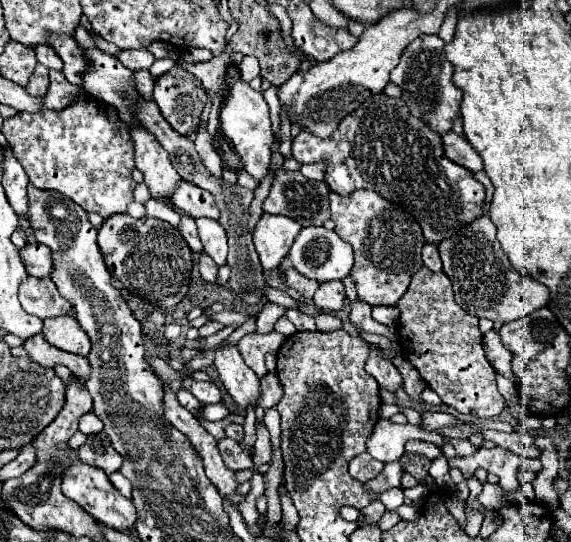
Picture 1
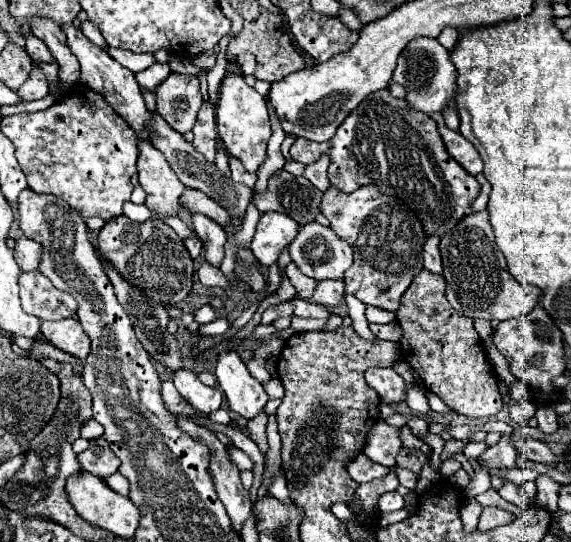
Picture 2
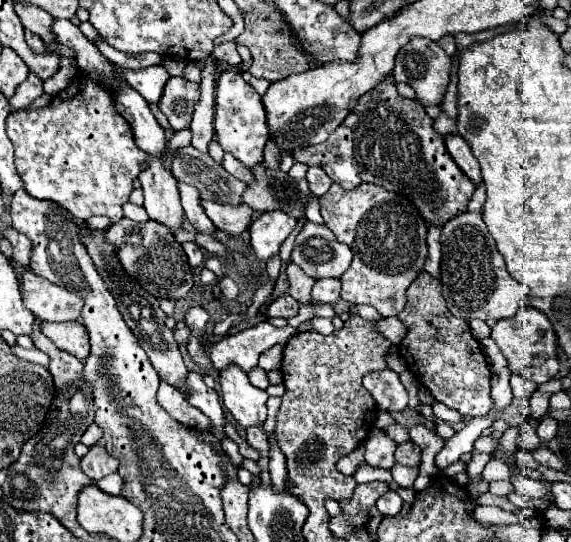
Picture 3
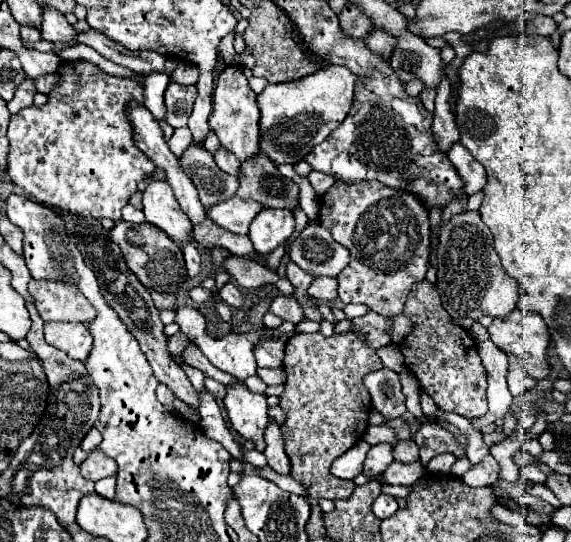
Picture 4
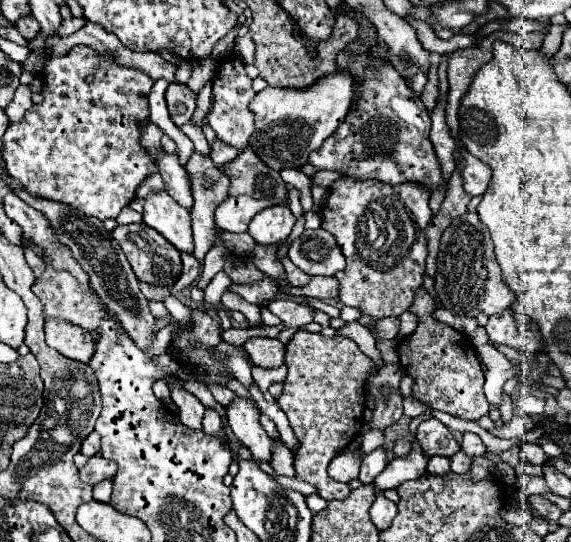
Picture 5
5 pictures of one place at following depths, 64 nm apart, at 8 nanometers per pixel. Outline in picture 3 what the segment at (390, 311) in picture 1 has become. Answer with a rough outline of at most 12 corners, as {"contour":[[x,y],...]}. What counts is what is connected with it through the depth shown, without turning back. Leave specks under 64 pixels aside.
{"contour":[[354,305],[351,314],[371,322],[383,317],[370,305]]}

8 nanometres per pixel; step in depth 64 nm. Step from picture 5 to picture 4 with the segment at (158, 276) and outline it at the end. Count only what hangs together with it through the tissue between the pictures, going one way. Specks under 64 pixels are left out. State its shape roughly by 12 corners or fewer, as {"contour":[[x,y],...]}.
{"contour":[[120,220],[110,236],[148,290],[178,294],[182,248],[148,222]]}

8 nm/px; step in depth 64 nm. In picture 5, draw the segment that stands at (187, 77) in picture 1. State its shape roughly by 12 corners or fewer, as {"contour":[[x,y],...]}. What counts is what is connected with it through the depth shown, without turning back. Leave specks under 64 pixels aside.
{"contour":[[184,84],[168,86],[170,118],[182,126],[192,118],[196,92]]}

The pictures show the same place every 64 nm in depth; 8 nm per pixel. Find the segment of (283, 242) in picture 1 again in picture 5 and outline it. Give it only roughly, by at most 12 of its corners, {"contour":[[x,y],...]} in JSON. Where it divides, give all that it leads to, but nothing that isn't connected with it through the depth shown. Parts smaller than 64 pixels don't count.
{"contour":[[286,204],[252,218],[248,232],[260,246],[280,244],[296,218]]}

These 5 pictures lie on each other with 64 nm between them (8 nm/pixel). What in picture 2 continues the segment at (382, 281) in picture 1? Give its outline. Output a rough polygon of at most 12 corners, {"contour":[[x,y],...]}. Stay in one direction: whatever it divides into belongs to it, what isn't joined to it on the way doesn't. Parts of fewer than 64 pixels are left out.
{"contour":[[330,186],[352,244],[346,292],[396,312],[422,270],[420,220],[376,186]]}

